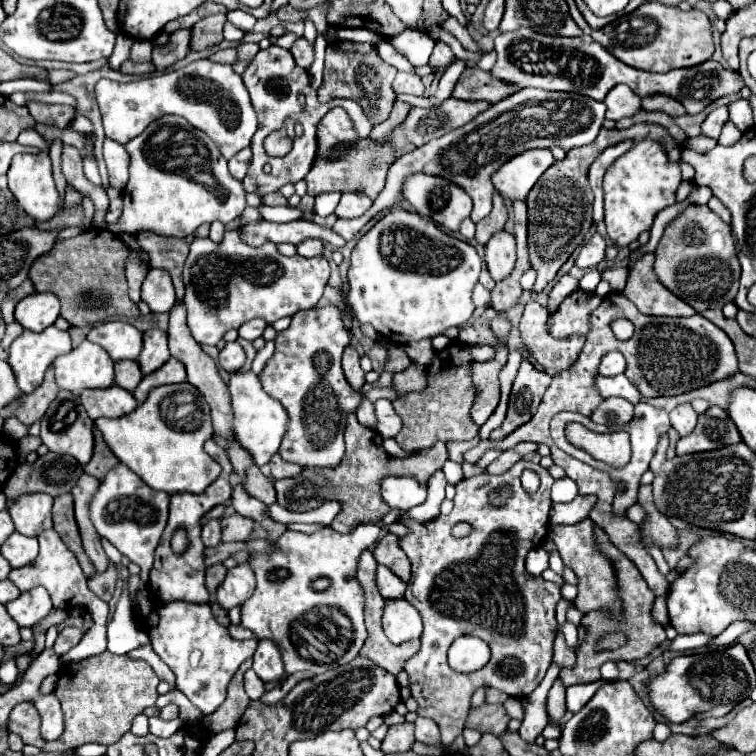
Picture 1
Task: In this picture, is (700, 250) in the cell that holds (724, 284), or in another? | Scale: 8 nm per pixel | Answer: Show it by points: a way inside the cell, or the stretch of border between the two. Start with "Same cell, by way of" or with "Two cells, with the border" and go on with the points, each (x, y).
Same cell, by way of (716, 263)

